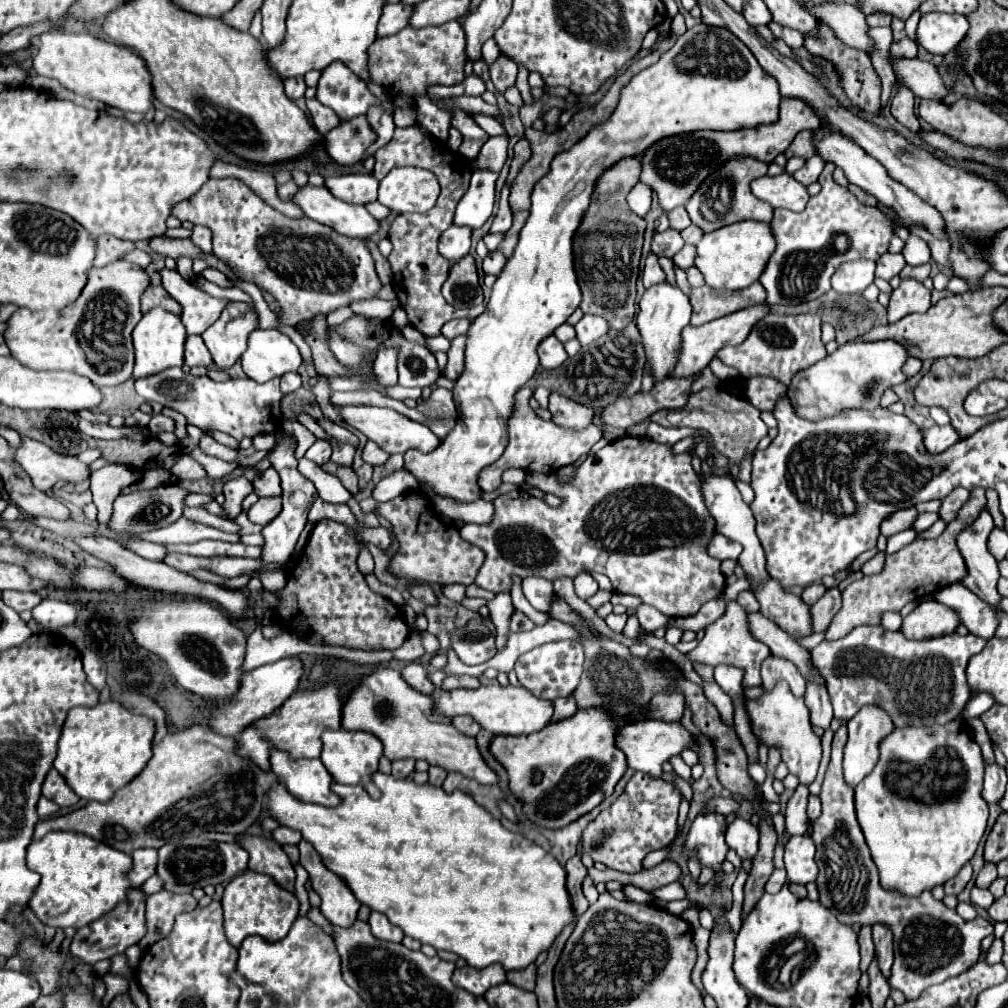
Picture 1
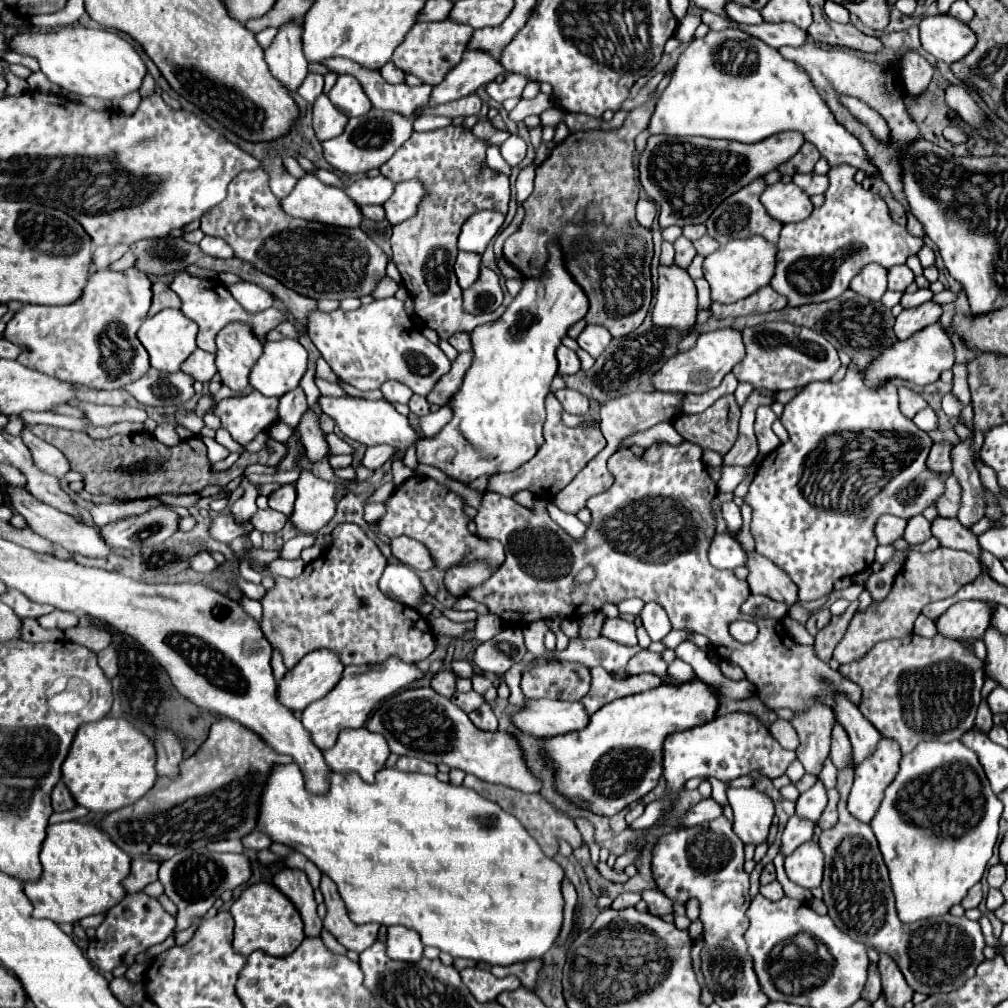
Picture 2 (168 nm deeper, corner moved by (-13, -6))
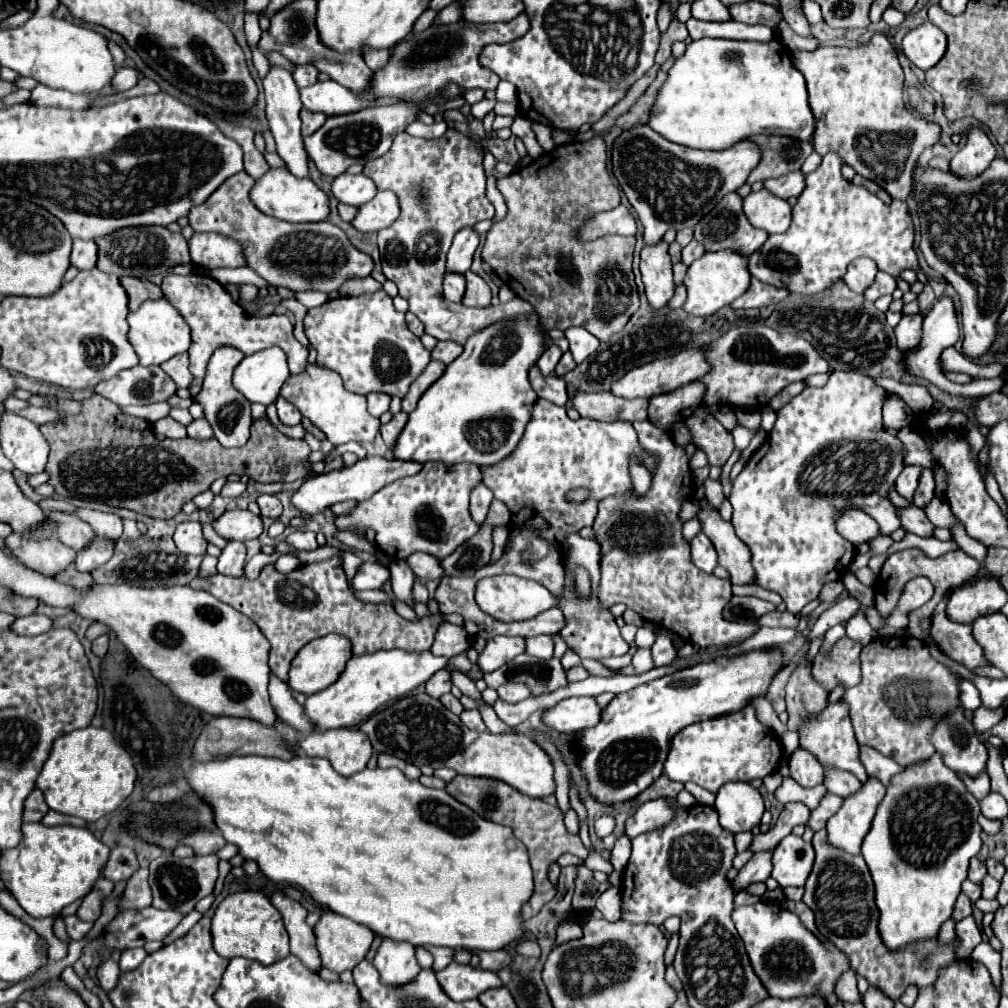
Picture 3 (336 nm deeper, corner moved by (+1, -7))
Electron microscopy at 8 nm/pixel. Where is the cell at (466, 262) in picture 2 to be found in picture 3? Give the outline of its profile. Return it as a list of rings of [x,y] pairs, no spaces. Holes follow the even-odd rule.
[[[446,273],[446,277],[444,277],[444,299],[448,303],[460,303],[464,291],[466,291],[466,279],[462,275]]]

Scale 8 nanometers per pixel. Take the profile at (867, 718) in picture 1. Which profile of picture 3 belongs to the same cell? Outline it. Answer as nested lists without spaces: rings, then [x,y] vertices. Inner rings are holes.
[[[870,777],[858,795],[844,799],[838,815],[830,817],[826,823],[828,843],[850,855],[860,855],[860,845],[870,831],[872,819],[876,815],[878,803],[884,799],[886,787],[878,779]]]

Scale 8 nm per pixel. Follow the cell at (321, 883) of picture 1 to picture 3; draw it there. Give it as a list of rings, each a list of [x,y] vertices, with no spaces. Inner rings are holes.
[[[332,911],[322,913],[318,925],[314,927],[318,951],[324,967],[342,973],[354,969],[368,953],[374,933],[360,923],[350,923]]]

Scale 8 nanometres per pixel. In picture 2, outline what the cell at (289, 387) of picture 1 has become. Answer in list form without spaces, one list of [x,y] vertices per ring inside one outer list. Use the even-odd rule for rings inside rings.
[[[300,386],[296,390],[290,390],[288,394],[280,396],[280,420],[292,428],[298,426],[300,416],[306,412],[306,408],[308,408],[306,394]]]

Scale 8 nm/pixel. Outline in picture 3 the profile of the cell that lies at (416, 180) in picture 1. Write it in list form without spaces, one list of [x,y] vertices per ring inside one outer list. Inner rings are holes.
[[[380,191],[372,201],[358,207],[352,227],[360,233],[374,233],[390,227],[398,215],[398,199],[392,191]]]

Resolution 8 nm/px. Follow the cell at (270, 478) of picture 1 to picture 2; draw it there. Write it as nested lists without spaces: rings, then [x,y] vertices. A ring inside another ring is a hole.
[[[284,484],[280,486],[278,490],[274,490],[270,496],[268,496],[268,502],[270,502],[270,508],[272,510],[278,510],[286,516],[292,514],[292,506],[294,506],[294,500],[296,500],[296,488],[292,484]]]

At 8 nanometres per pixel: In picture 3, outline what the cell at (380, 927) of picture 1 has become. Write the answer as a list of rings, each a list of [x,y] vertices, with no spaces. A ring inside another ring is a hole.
[[[384,939],[376,957],[374,967],[380,973],[380,981],[388,987],[402,987],[412,983],[422,967],[414,959],[414,947],[410,943],[398,943]]]

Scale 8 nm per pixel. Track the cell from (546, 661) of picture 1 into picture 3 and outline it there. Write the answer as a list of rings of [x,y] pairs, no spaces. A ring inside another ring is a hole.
[[[506,683],[506,687],[498,689],[498,697],[506,703],[520,703],[522,699],[528,699],[530,691],[522,687],[522,683]]]

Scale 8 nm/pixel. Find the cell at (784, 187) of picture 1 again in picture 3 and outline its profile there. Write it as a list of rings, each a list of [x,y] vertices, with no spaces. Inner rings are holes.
[[[756,191],[744,199],[744,215],[748,217],[752,227],[764,229],[768,235],[784,233],[790,227],[790,205],[770,191]]]

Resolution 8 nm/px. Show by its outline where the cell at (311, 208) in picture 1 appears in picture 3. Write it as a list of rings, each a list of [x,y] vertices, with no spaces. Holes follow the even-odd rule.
[[[270,167],[260,179],[256,179],[250,199],[262,213],[290,223],[322,221],[330,211],[326,193],[320,191],[312,179],[294,179],[294,175],[290,175],[284,167]]]

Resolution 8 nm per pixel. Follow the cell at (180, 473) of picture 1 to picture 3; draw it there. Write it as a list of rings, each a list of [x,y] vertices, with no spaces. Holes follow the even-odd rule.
[[[222,347],[218,349],[208,363],[208,371],[202,383],[200,393],[194,397],[196,403],[202,405],[204,417],[210,423],[214,437],[224,445],[224,447],[242,447],[248,437],[250,437],[250,425],[252,425],[252,415],[250,415],[250,401],[232,385],[232,371],[240,363],[244,355],[240,351],[234,351],[232,347]]]

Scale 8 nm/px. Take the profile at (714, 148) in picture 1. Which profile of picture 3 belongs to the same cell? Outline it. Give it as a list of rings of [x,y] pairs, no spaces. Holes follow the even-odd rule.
[[[646,125],[622,131],[612,145],[612,171],[626,193],[630,205],[638,213],[638,219],[644,225],[644,243],[656,243],[668,229],[694,227],[706,213],[710,213],[716,203],[726,195],[742,187],[750,171],[758,165],[758,147],[752,141],[734,143],[724,151],[698,151],[682,145],[674,145]]]

